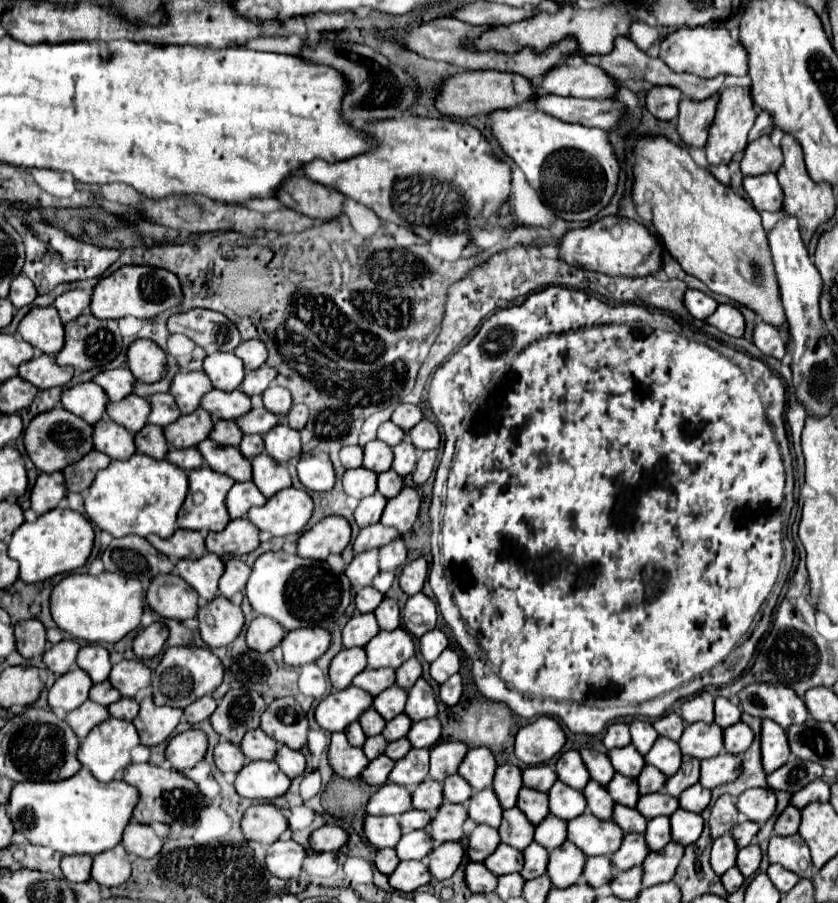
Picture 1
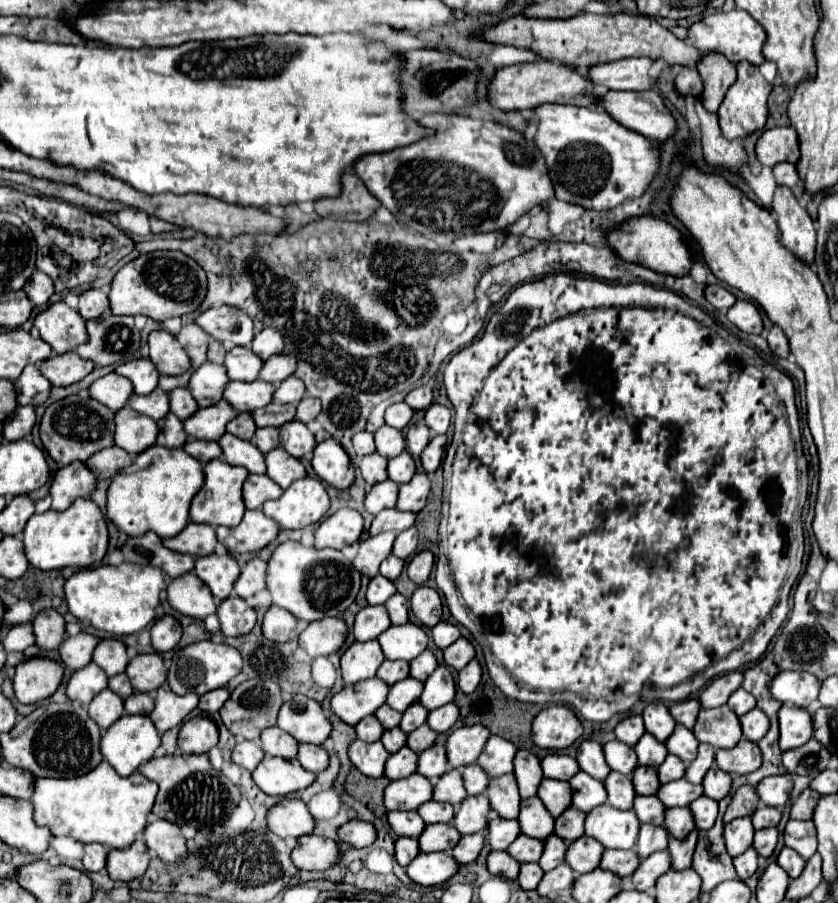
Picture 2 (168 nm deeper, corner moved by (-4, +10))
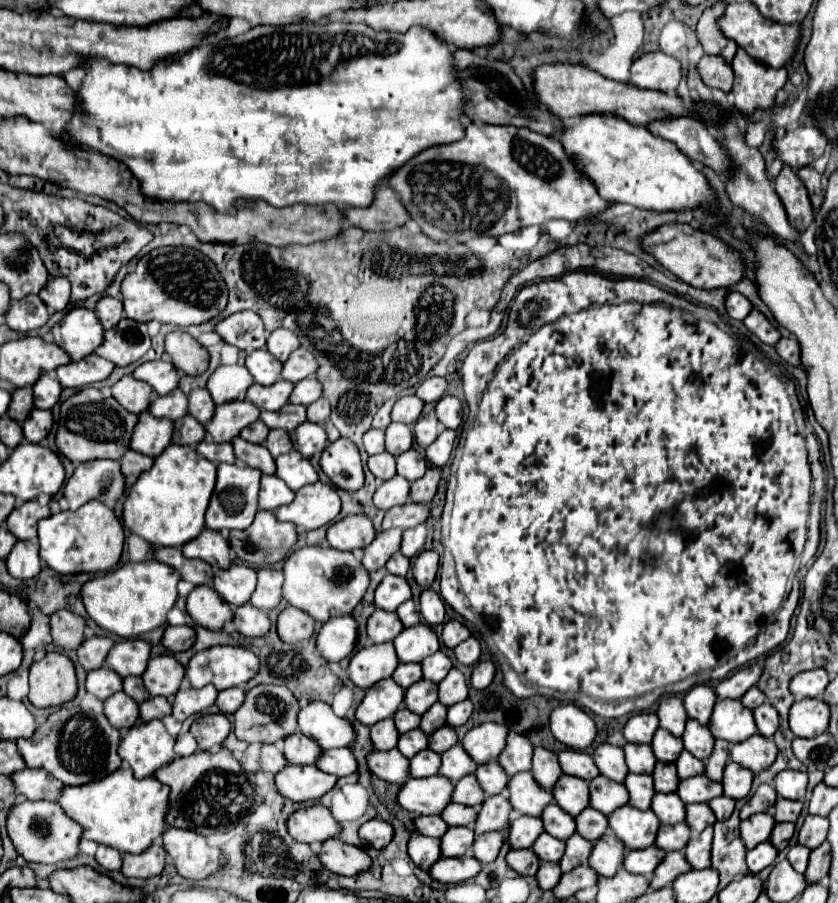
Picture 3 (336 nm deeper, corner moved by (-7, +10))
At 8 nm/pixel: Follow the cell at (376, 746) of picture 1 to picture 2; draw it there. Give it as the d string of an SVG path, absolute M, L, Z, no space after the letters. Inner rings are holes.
M401 728L385 730L381 742L383 742L383 746L385 746L391 754L395 754L395 752L399 752L399 750L405 746L405 742L407 742L407 734L405 734Z

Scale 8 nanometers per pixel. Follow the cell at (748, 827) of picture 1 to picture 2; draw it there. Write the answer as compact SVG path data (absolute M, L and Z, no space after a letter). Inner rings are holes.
M761 806L751 818L753 818L755 830L767 828L767 826L777 826L781 820L781 810L773 808L773 806Z

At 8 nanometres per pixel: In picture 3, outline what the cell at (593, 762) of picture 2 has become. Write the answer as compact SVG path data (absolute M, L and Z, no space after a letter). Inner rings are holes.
M604 742L594 750L592 758L594 758L602 776L612 778L614 782L624 782L624 776L628 774L628 768L626 768L626 762L624 762L622 748Z

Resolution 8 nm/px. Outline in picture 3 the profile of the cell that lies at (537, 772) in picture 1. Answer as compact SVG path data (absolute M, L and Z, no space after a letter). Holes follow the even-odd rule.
M564 750L564 752L558 754L558 762L560 762L562 774L568 774L568 776L576 776L576 778L582 778L582 780L592 780L600 774L596 764L592 762L592 756L584 754L584 752Z

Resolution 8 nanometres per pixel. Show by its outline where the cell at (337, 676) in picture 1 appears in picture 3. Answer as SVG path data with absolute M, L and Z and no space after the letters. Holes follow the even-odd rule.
M384 642L358 650L348 664L348 674L358 688L366 690L378 680L392 676L396 666L398 666L398 658L394 646L392 642Z

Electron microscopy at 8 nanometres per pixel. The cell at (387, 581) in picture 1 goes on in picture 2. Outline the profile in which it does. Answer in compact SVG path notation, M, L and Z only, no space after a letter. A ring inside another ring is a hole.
M389 556L385 558L385 562L381 562L381 576L389 578L389 580L395 580L403 570L403 560L397 558L397 556Z

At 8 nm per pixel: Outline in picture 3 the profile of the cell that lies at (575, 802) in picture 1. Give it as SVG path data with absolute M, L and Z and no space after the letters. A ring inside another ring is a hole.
M598 776L590 780L590 806L600 810L602 814L610 814L616 808L624 806L628 802L628 790L624 784L612 782L606 776Z

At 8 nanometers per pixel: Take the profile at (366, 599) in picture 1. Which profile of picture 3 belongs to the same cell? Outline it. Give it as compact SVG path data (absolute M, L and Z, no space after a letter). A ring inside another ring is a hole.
M386 574L382 578L382 582L378 584L376 594L374 594L376 606L382 610L388 610L388 612L394 612L402 602L406 602L410 598L412 598L412 592L410 592L406 578L392 576L392 574Z

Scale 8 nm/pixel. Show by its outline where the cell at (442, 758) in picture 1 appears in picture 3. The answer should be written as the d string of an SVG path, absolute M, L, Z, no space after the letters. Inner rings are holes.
M484 722L466 732L462 746L476 764L484 764L488 760L494 760L502 752L506 744L506 734L506 726L496 722Z

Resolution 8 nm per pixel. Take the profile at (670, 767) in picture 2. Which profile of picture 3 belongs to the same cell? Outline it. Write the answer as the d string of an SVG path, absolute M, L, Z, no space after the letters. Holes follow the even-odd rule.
M682 752L680 758L676 760L676 770L678 770L678 778L692 778L698 774L704 774L704 762L694 758L690 752Z

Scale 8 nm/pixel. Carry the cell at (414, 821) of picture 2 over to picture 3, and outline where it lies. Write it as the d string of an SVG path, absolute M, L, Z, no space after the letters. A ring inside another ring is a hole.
M416 816L414 818L414 828L422 836L440 838L448 830L448 824L440 816Z

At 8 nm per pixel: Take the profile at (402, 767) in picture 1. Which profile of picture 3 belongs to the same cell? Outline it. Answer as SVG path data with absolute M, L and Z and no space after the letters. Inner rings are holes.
M460 744L452 746L452 750L446 750L442 754L442 766L440 766L440 776L446 776L452 784L458 782L462 776L472 774L476 770L476 762L462 750Z

